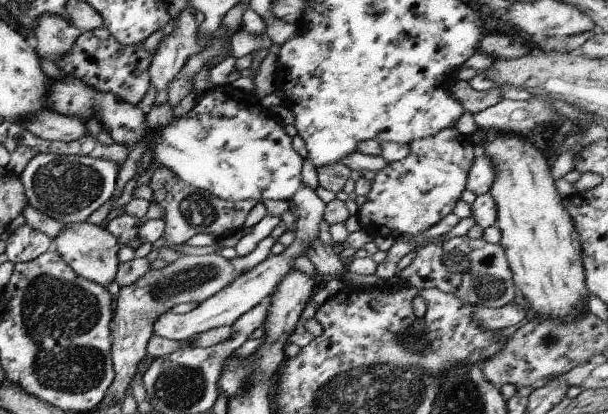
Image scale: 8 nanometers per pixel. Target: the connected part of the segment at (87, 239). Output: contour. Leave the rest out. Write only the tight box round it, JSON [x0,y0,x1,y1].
[52,221,120,288]

